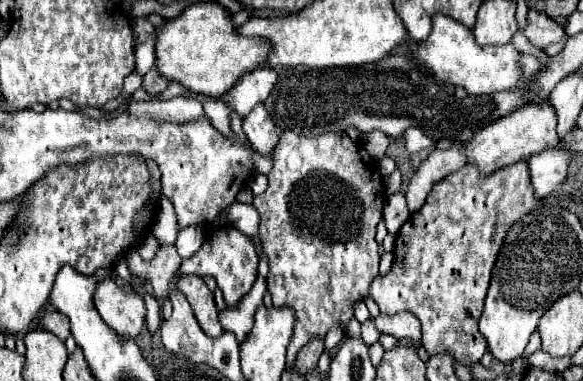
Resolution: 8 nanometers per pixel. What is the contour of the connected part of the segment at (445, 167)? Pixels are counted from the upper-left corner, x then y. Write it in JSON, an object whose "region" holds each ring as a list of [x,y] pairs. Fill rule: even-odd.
{"region":[[[452,146],[448,150],[432,150],[432,154],[414,172],[414,176],[406,188],[408,208],[414,208],[414,212],[418,208],[422,208],[432,186],[438,184],[448,174],[462,168],[464,164],[466,164],[466,156],[462,152],[462,146]]]}

